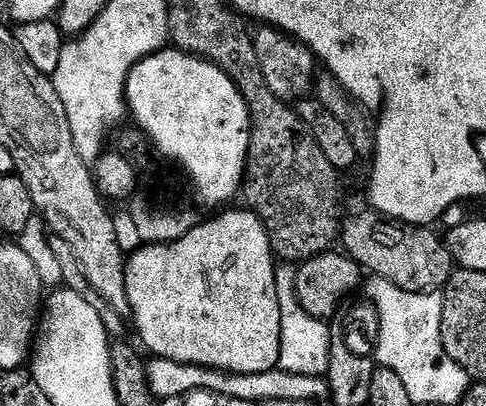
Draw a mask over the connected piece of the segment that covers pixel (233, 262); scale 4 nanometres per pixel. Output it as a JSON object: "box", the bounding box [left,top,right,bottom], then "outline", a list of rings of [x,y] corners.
{"box":[126,207,282,375],"outline":[[[241,207],[241,209],[230,209],[230,210],[229,210],[229,209],[230,209],[230,208],[227,208],[227,209],[226,209],[226,210],[225,210],[225,211],[222,211],[222,212],[226,212],[226,211],[227,211],[227,213],[222,213],[222,214],[220,214],[220,215],[219,215],[219,217],[214,217],[214,218],[212,218],[212,219],[211,219],[211,221],[206,221],[206,220],[203,220],[203,221],[202,221],[202,222],[201,222],[201,223],[199,223],[199,224],[197,224],[197,225],[195,225],[195,226],[194,226],[194,228],[193,228],[193,229],[190,229],[190,230],[189,230],[189,231],[188,231],[188,235],[184,235],[184,236],[183,236],[183,237],[181,237],[181,238],[180,238],[180,240],[179,240],[179,241],[169,241],[169,242],[168,242],[168,244],[167,244],[167,245],[148,245],[148,244],[143,244],[143,245],[142,245],[142,246],[141,246],[141,247],[138,247],[138,248],[142,248],[142,249],[138,249],[138,250],[136,250],[136,251],[135,251],[135,253],[134,253],[134,254],[133,254],[133,253],[132,253],[132,252],[131,252],[131,253],[130,253],[130,254],[129,254],[129,256],[127,256],[127,259],[126,259],[126,290],[127,290],[127,291],[128,291],[128,303],[129,303],[129,304],[130,304],[130,312],[129,312],[129,316],[130,316],[130,317],[131,317],[131,318],[133,318],[133,317],[134,317],[134,325],[135,325],[135,327],[136,327],[136,328],[138,328],[138,337],[139,337],[139,339],[140,339],[140,340],[142,340],[142,341],[143,341],[143,343],[144,343],[144,344],[146,344],[146,349],[147,349],[147,350],[146,350],[146,349],[145,349],[145,352],[146,352],[146,353],[147,353],[147,354],[149,354],[149,353],[148,353],[148,352],[150,352],[150,355],[153,355],[153,356],[154,356],[154,357],[163,357],[163,358],[164,358],[164,359],[172,359],[172,360],[173,360],[173,361],[175,361],[175,362],[176,362],[176,363],[184,363],[184,364],[185,364],[185,365],[199,365],[199,366],[200,366],[200,367],[204,367],[204,368],[205,368],[205,369],[218,369],[218,370],[219,370],[219,371],[220,371],[220,372],[221,372],[221,373],[239,373],[239,374],[240,374],[240,375],[256,375],[256,374],[257,374],[257,373],[263,373],[263,372],[264,372],[264,371],[272,371],[272,370],[273,370],[273,369],[277,369],[277,368],[278,368],[278,360],[279,360],[279,359],[280,359],[280,335],[281,335],[281,334],[282,334],[282,328],[281,328],[281,327],[280,327],[280,303],[279,303],[279,302],[278,302],[278,300],[277,300],[277,299],[276,299],[276,275],[275,275],[275,274],[274,274],[274,271],[275,271],[275,268],[276,268],[276,258],[275,258],[275,255],[274,255],[274,253],[273,253],[273,251],[272,251],[272,250],[270,250],[270,245],[269,245],[269,239],[268,239],[268,235],[267,235],[267,234],[266,234],[266,233],[265,233],[265,227],[264,227],[264,223],[262,223],[262,222],[261,222],[261,219],[259,219],[259,218],[258,218],[258,217],[257,217],[257,215],[256,215],[256,214],[255,214],[255,213],[254,213],[254,212],[251,212],[251,210],[250,210],[250,209],[248,209],[248,208],[246,208],[246,207]]]}

